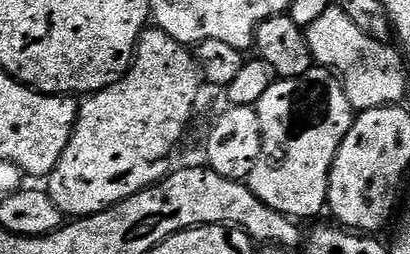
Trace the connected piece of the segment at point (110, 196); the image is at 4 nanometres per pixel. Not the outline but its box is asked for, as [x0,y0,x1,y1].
[46,26,200,218]

